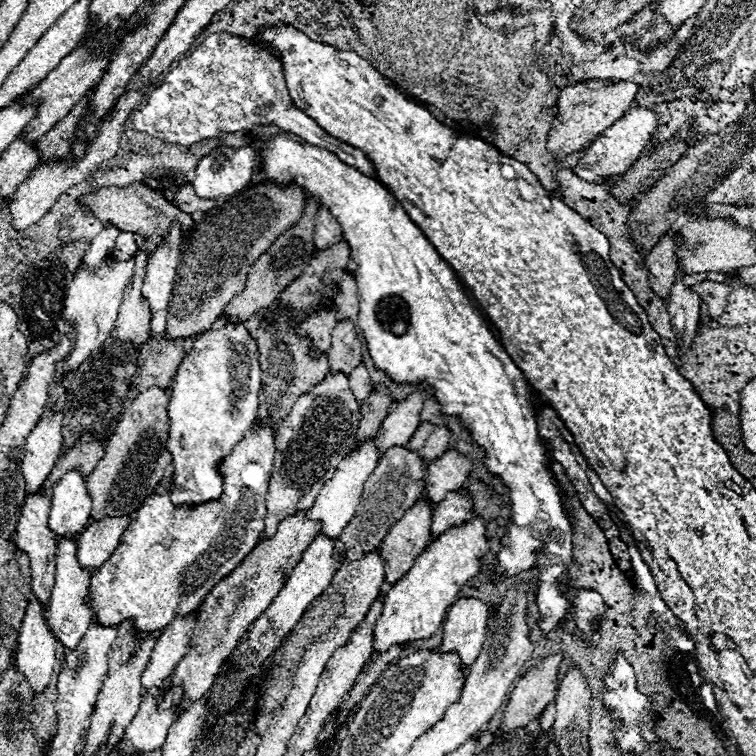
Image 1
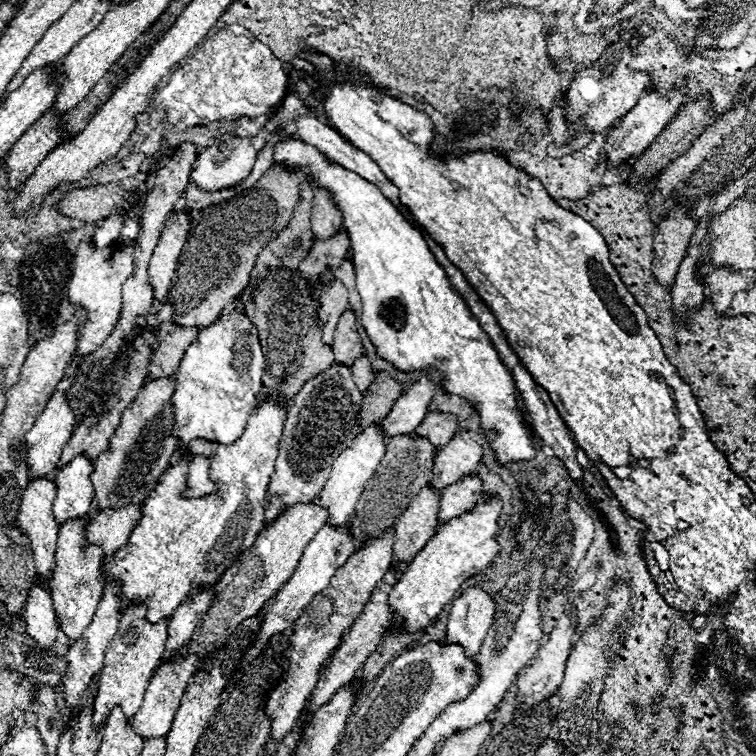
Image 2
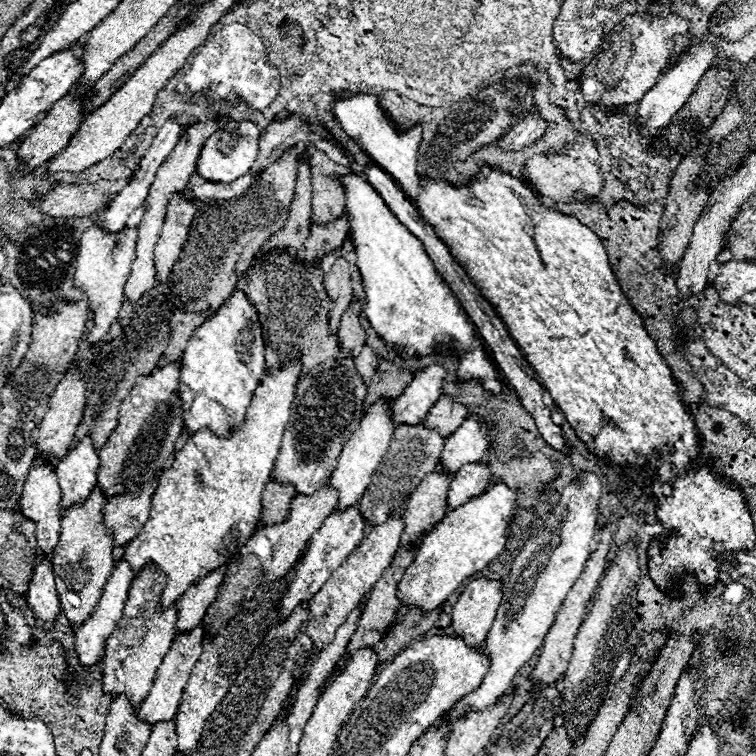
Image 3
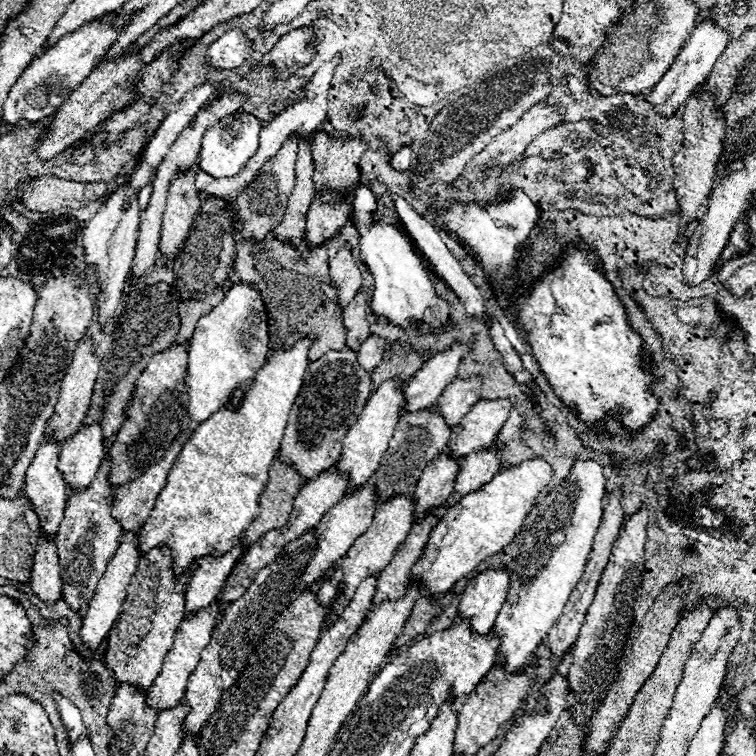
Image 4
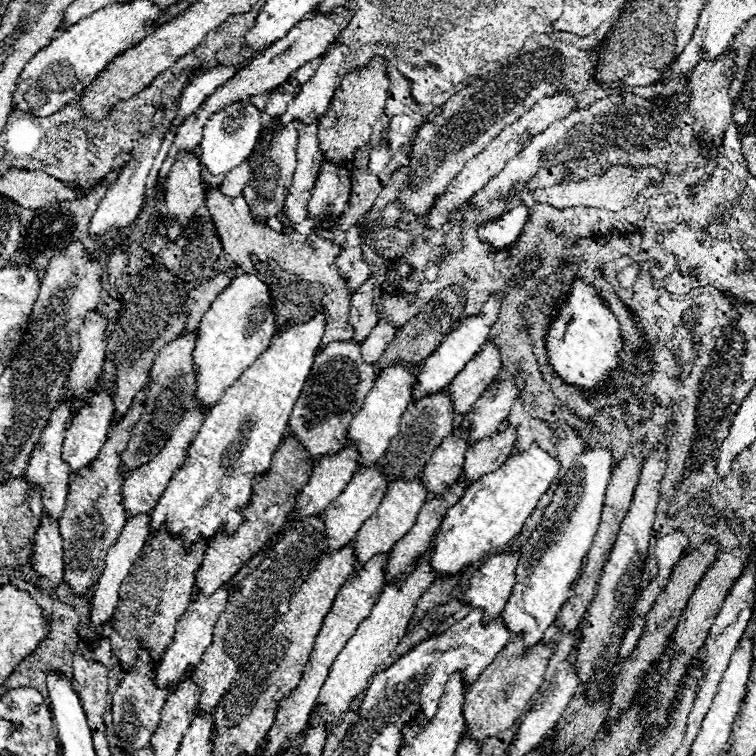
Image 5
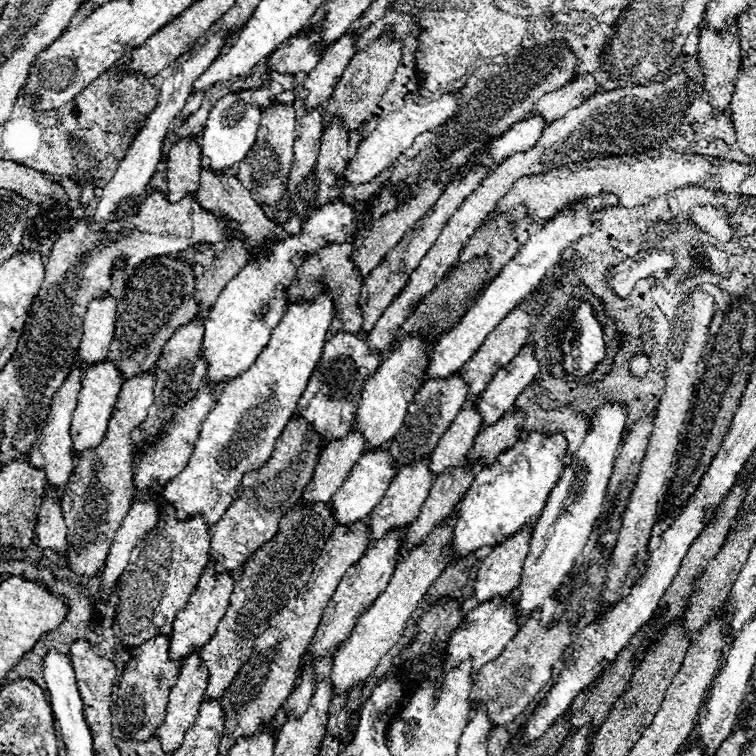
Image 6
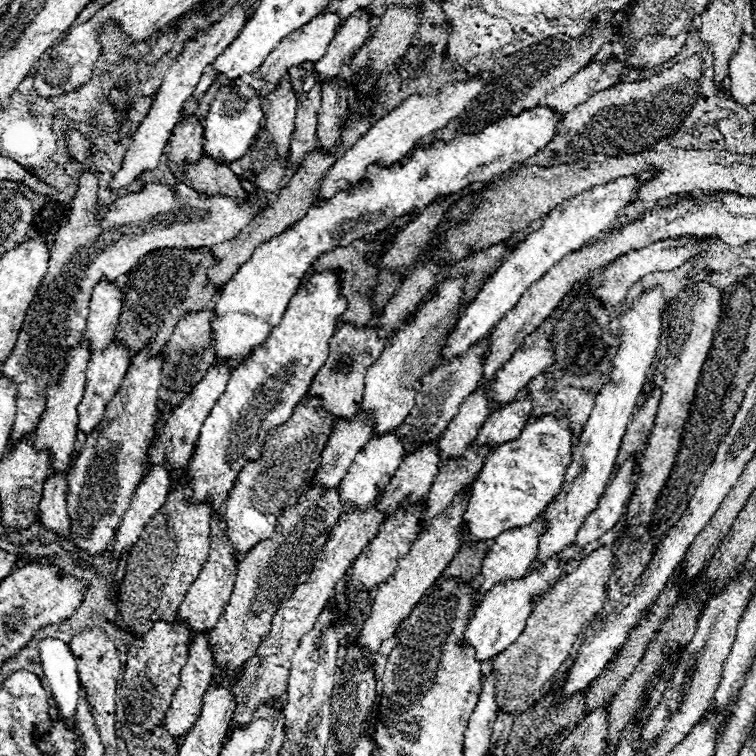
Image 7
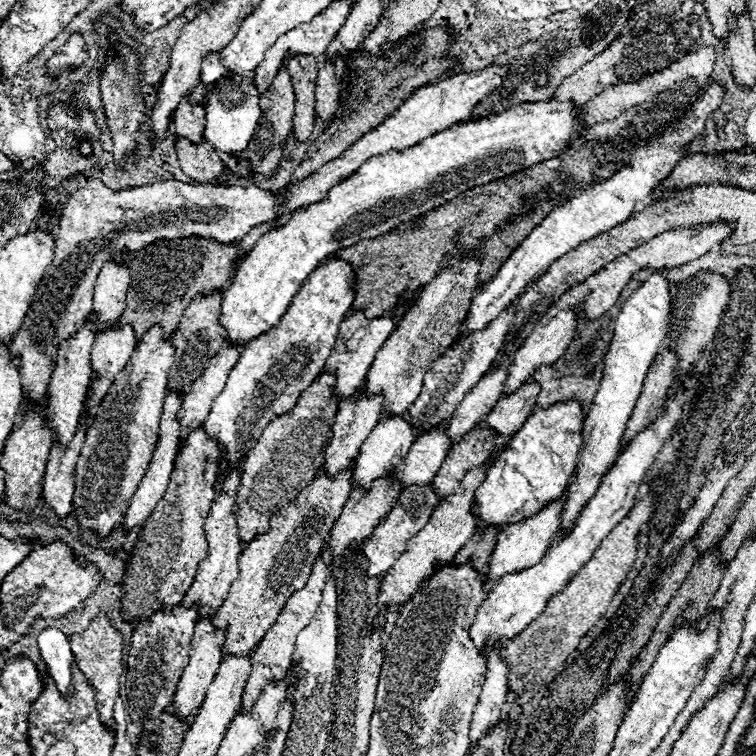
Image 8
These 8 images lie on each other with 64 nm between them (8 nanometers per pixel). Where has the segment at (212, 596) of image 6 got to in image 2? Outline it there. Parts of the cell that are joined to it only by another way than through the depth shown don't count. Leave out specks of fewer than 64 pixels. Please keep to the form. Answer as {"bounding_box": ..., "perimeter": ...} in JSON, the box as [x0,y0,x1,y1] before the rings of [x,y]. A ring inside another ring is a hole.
{"bounding_box":[132,648,198,740],"perimeter":[[[180,648],[176,658],[170,662],[164,662],[158,668],[158,672],[152,676],[148,692],[144,696],[144,702],[142,702],[140,710],[136,712],[136,716],[132,718],[132,728],[136,728],[136,732],[140,732],[140,736],[144,736],[144,740],[164,736],[170,730],[174,714],[180,708],[180,698],[182,698],[194,670],[196,670],[196,658],[198,656],[194,656],[194,654],[186,656],[186,648]]]}

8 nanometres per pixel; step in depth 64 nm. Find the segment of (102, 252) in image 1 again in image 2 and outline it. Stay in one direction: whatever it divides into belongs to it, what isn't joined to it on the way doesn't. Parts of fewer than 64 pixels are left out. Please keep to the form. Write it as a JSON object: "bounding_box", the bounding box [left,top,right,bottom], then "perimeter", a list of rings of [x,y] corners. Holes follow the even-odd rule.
{"bounding_box":[94,216,124,248],"perimeter":[[[108,216],[108,218],[104,218],[100,222],[100,226],[94,230],[96,248],[104,248],[104,244],[112,244],[114,240],[118,240],[122,226],[124,226],[124,218],[122,216]]]}

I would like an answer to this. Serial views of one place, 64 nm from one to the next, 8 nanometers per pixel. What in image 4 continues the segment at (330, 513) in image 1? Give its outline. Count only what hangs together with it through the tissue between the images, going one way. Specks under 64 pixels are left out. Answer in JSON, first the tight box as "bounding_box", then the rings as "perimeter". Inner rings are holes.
{"bounding_box":[340,378,406,488],"perimeter":[[[390,378],[384,384],[380,384],[380,388],[374,390],[372,396],[368,398],[364,412],[358,416],[356,424],[348,430],[348,436],[344,438],[340,468],[350,472],[350,478],[348,478],[350,488],[368,480],[376,472],[380,458],[388,450],[388,442],[394,436],[394,430],[396,430],[396,424],[398,424],[398,418],[402,412],[404,386],[406,386],[406,382],[402,382],[400,378]]]}

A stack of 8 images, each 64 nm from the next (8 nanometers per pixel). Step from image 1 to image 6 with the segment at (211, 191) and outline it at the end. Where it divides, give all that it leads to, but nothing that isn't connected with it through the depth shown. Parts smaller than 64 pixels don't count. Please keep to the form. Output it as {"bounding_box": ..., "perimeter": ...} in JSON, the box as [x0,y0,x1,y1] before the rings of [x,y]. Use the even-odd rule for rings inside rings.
{"bounding_box":[200,90,262,170],"perimeter":[[[240,90],[234,94],[222,96],[214,104],[200,134],[200,148],[206,164],[212,166],[212,170],[226,170],[238,164],[240,160],[244,160],[252,144],[256,142],[260,120],[262,120],[262,110],[260,110],[260,104],[254,100],[252,90]]]}

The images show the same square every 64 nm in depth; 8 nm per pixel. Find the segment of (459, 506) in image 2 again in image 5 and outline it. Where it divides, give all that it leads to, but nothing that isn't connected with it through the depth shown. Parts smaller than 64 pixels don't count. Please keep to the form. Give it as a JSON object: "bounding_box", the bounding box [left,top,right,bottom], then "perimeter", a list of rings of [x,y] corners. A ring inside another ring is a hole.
{"bounding_box":[462,426,516,484],"perimeter":[[[506,426],[504,430],[498,430],[496,434],[474,442],[466,452],[462,468],[462,474],[468,480],[468,484],[476,482],[486,472],[500,468],[500,464],[504,464],[504,460],[512,452],[514,442],[516,442],[516,428],[512,426]]]}

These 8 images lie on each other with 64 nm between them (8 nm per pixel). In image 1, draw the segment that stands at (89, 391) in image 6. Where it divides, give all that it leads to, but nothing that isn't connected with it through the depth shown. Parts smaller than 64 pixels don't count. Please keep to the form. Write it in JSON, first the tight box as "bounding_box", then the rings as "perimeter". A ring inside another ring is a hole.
{"bounding_box":[48,468,92,538],"perimeter":[[[78,468],[66,472],[52,488],[52,506],[48,526],[56,532],[56,538],[68,534],[80,534],[90,522],[92,498],[86,490],[86,480]]]}

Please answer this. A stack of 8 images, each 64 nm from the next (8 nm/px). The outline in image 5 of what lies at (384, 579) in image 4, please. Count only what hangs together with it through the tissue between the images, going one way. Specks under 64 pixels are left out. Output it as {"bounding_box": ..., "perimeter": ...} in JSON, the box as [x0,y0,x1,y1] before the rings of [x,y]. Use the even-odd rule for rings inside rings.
{"bounding_box":[386,476,468,582],"perimeter":[[[460,476],[444,494],[438,494],[424,502],[416,524],[392,548],[388,568],[386,568],[386,582],[392,582],[398,576],[398,572],[406,570],[410,566],[410,562],[428,548],[428,544],[432,542],[432,536],[440,528],[442,518],[446,516],[448,508],[452,508],[464,496],[466,488],[468,488],[468,482],[464,480],[464,476]]]}

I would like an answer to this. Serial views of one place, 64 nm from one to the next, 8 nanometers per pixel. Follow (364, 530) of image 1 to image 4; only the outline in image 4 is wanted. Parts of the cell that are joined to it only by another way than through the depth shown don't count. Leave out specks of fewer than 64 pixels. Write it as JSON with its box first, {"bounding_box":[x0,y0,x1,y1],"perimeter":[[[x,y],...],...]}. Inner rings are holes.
{"bounding_box":[372,406,452,504],"perimeter":[[[436,406],[418,410],[418,412],[404,412],[396,426],[394,438],[390,440],[390,448],[388,448],[386,456],[380,460],[380,470],[374,472],[374,476],[372,476],[372,480],[378,488],[378,494],[380,494],[378,504],[386,502],[394,494],[408,496],[408,492],[412,492],[414,486],[418,484],[418,478],[420,478],[422,470],[428,466],[428,462],[434,460],[434,456],[438,456],[440,450],[444,450],[444,446],[450,440],[450,434],[452,434],[452,430],[448,428],[444,416],[436,412]]]}

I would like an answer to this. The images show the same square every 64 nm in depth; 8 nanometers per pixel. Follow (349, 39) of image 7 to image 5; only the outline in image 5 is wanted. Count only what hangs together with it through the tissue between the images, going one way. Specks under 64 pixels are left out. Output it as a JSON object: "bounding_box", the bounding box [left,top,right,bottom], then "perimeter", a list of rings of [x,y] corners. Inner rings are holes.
{"bounding_box":[282,44,350,124],"perimeter":[[[338,44],[322,56],[322,62],[314,72],[314,76],[306,84],[302,84],[298,96],[290,102],[288,110],[282,114],[284,124],[288,124],[290,120],[302,120],[310,124],[328,110],[332,94],[344,72],[348,52],[350,52],[348,46]]]}

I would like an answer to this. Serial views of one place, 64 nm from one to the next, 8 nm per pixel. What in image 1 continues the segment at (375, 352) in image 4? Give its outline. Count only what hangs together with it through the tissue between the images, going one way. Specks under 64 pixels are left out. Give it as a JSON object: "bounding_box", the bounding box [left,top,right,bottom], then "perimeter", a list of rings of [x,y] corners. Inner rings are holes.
{"bounding_box":[350,362,372,402],"perimeter":[[[364,362],[358,364],[354,372],[350,372],[350,384],[352,384],[352,392],[356,392],[356,400],[360,402],[372,392],[372,380]]]}

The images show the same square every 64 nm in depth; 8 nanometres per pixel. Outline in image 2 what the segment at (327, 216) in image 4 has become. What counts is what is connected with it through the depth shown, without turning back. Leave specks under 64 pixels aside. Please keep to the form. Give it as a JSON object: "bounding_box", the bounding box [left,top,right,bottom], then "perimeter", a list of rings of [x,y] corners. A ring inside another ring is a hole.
{"bounding_box":[300,228,350,282],"perimeter":[[[340,228],[334,236],[326,240],[312,240],[312,248],[302,262],[300,274],[312,282],[318,282],[322,278],[324,268],[340,266],[348,250],[350,250],[350,238],[346,228]]]}

